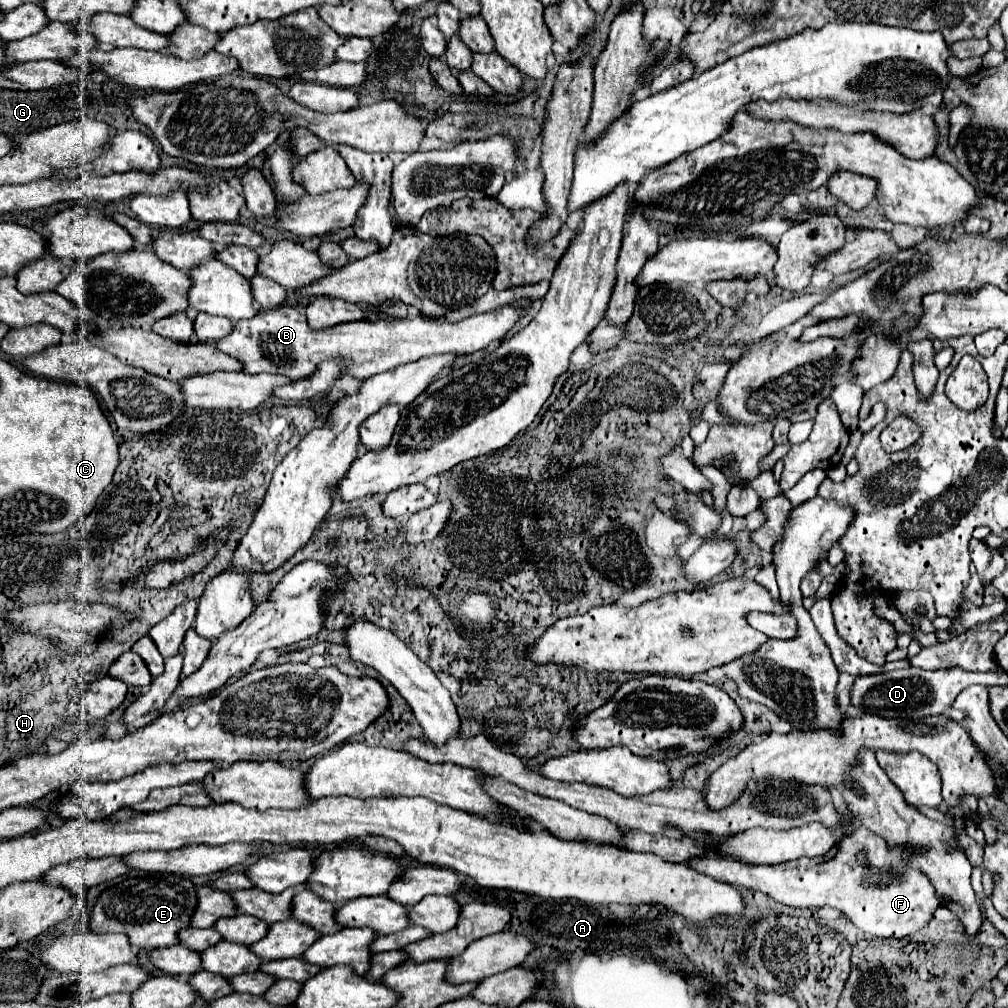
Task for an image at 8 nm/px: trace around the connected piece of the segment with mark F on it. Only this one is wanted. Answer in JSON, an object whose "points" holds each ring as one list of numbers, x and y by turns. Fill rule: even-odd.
{"points":[[858,827,852,837,844,837,828,855,816,859,796,859,780,865,740,865,738,861,708,853,690,859,686,865,716,881,766,893,788,907,814,909,830,905,840,909,860,931,886,939,916,933,932,919,934,909,942,903,928,877,908,865,906,853,898,847,888,849,886,841,866,827],[860,849,866,849,870,867,858,865,856,853]]}

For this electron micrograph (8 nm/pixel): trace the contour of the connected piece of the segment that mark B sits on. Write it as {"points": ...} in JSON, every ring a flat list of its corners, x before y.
{"points":[[280,305,276,309,262,309,256,313,256,317,238,321,228,337,216,341,216,347,222,353,242,361,244,373,274,373,286,375,290,379,312,375,318,363,332,357,346,357,352,361,346,371,364,381,370,375,394,369,396,365,418,361,422,357,444,353,466,355,486,349,490,343,502,341,502,337,522,315,524,311,516,311,506,305,496,311,472,315,458,323,414,317,396,321,356,321,316,331,308,327,304,311,290,305]]}

